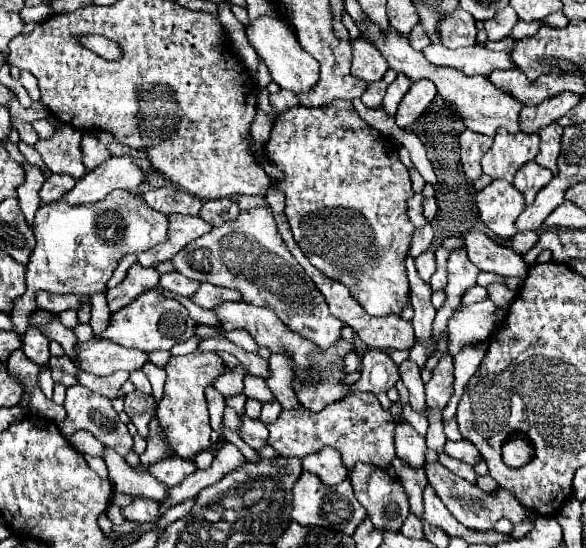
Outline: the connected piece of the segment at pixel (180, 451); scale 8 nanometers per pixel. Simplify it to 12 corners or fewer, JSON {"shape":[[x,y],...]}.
{"shape":[[213,352],[165,366],[159,422],[179,458],[211,446],[205,386],[223,372]]}

